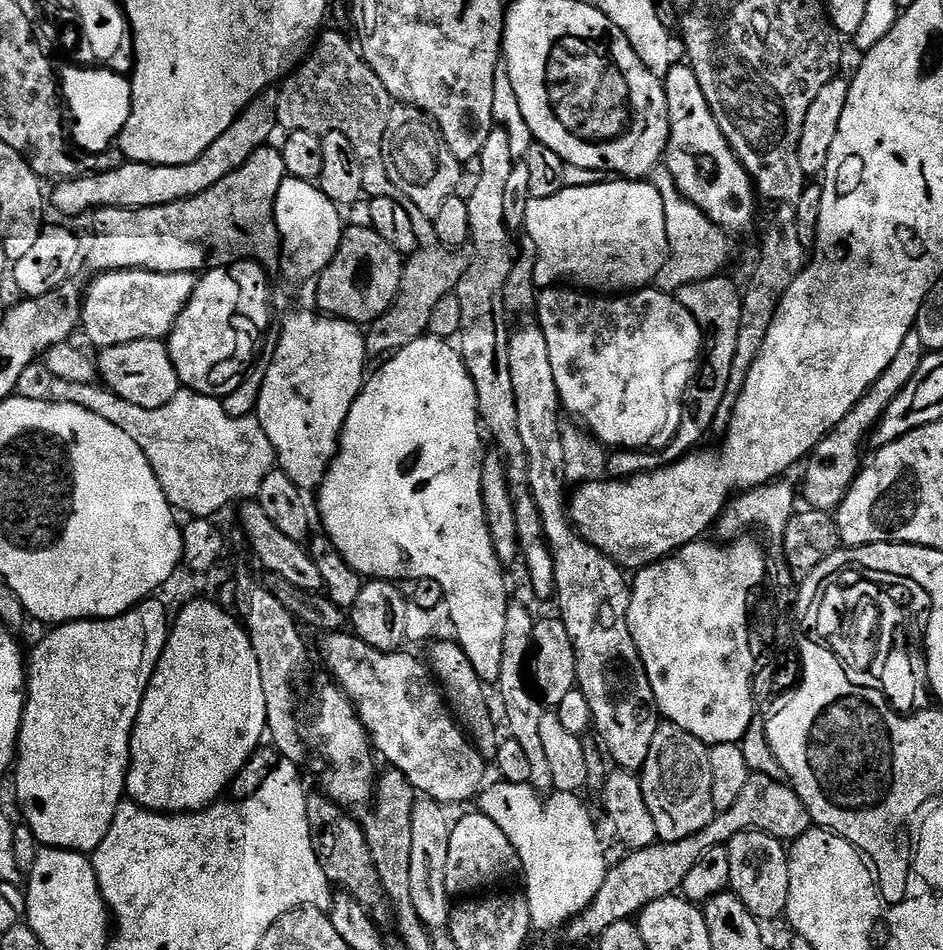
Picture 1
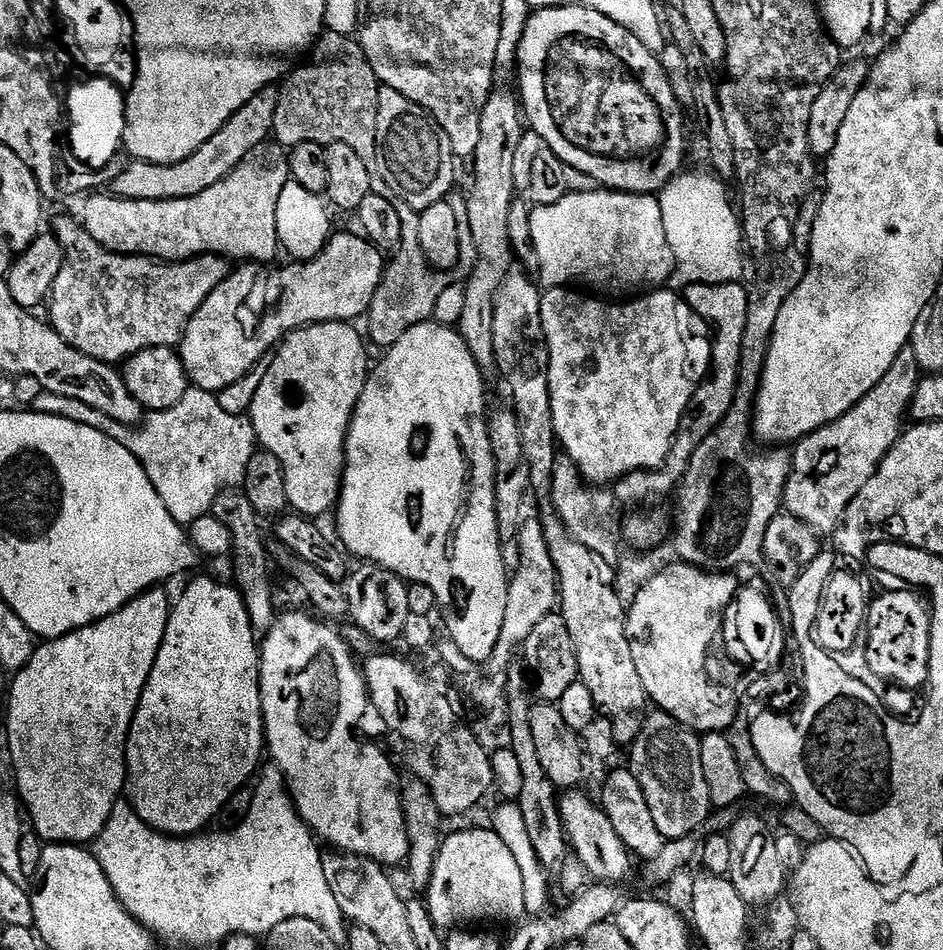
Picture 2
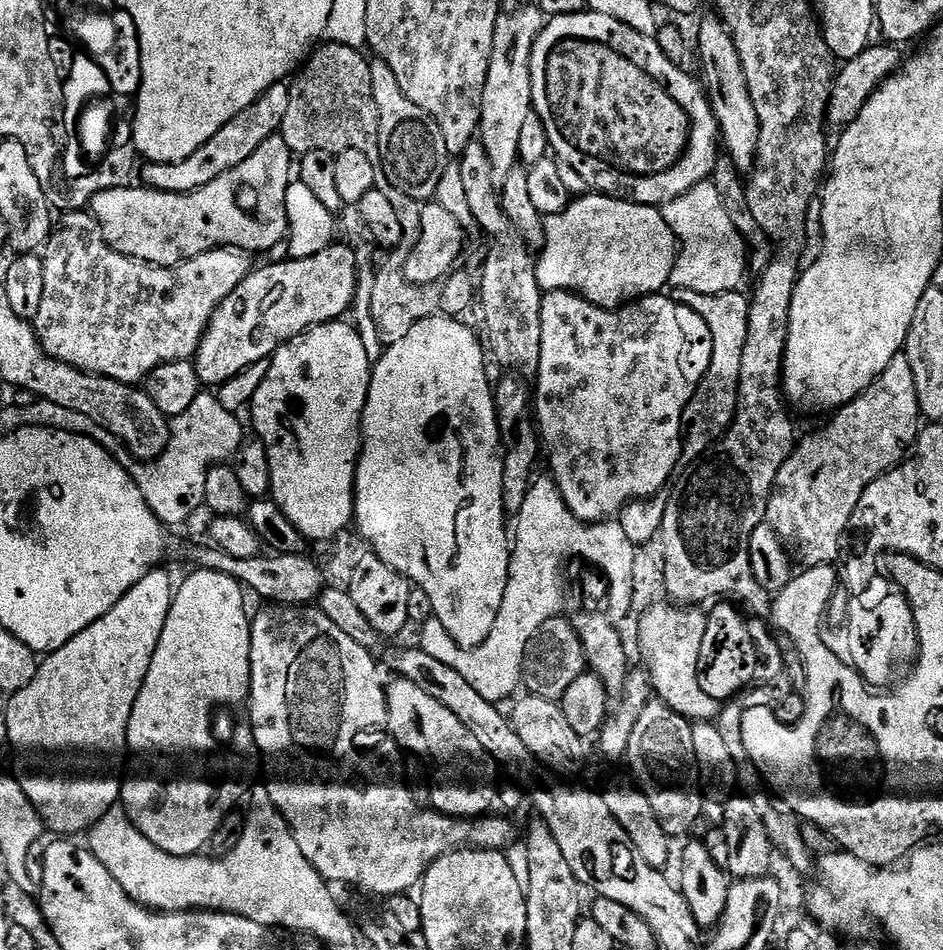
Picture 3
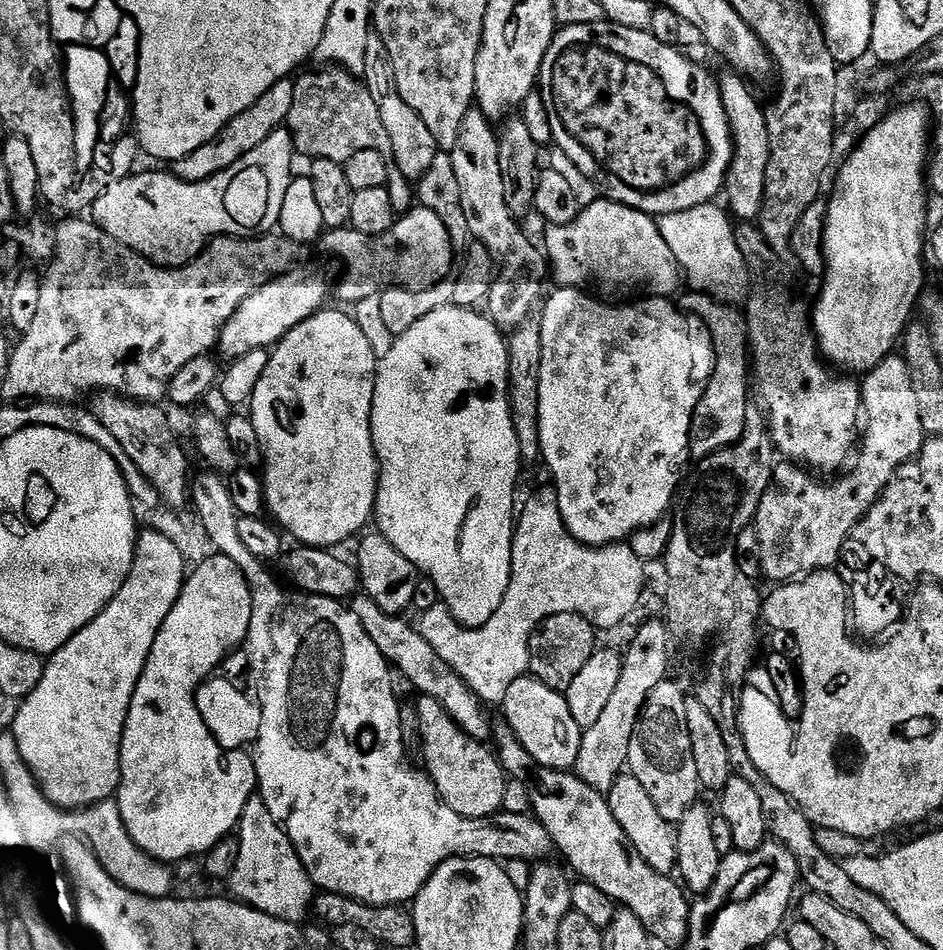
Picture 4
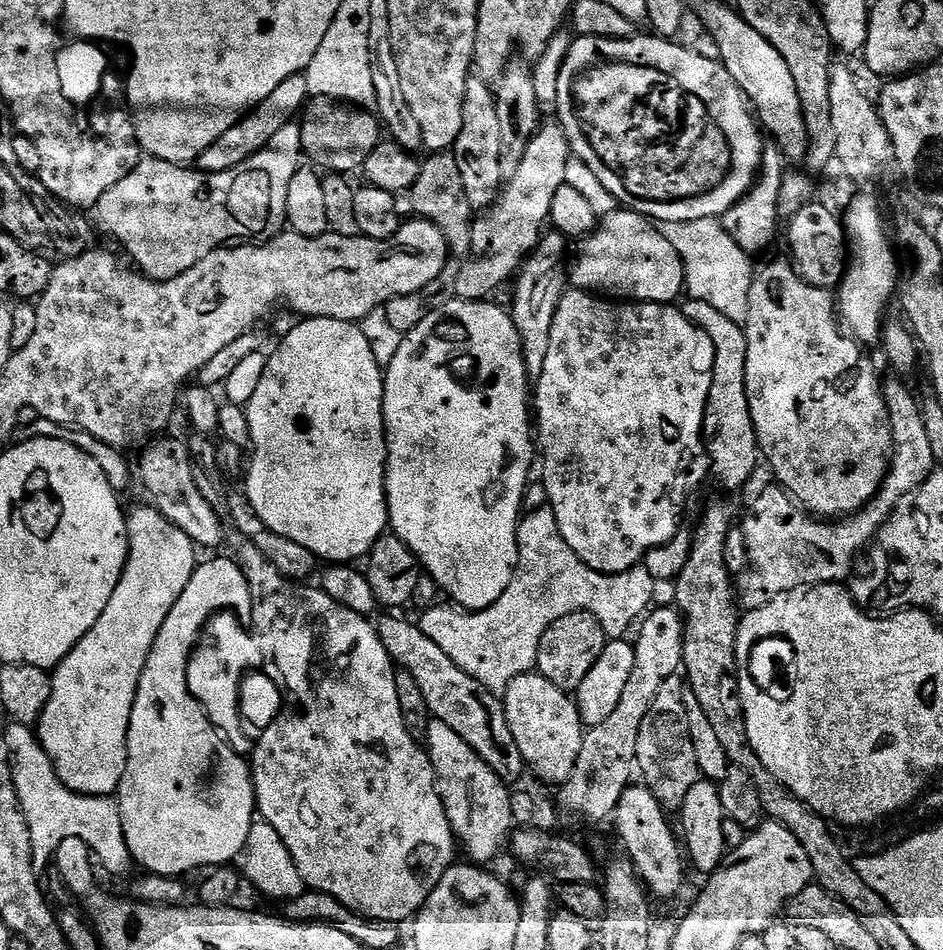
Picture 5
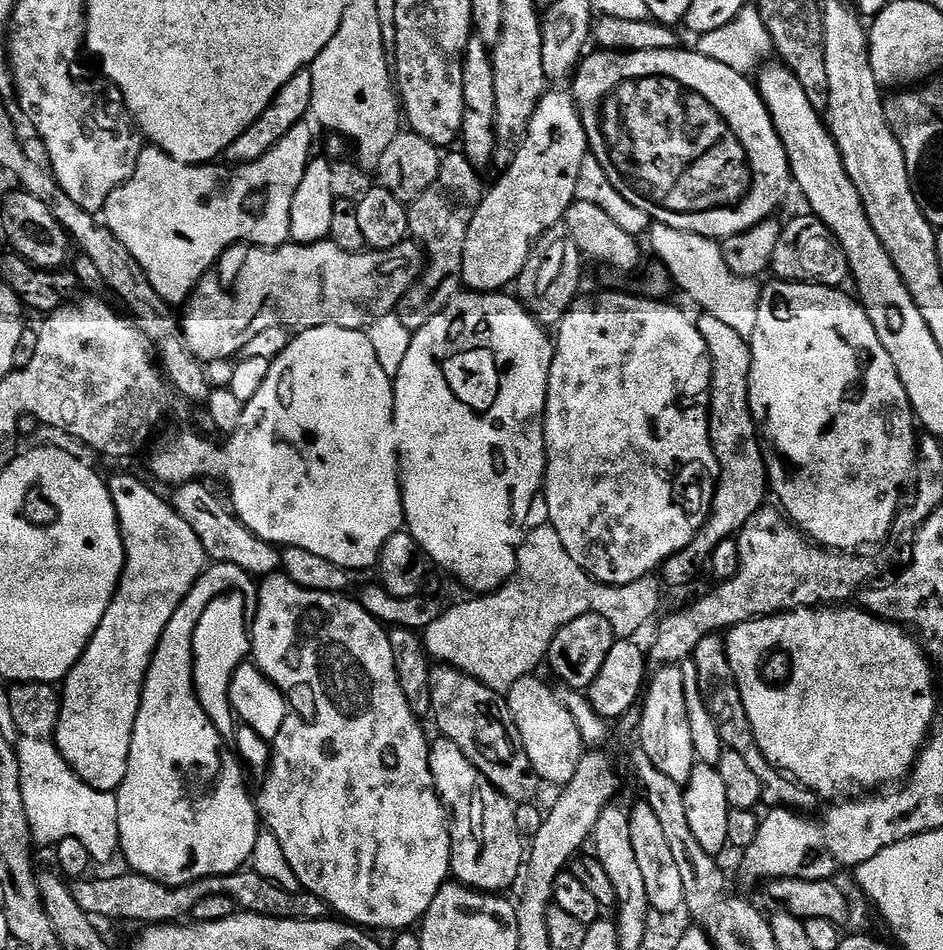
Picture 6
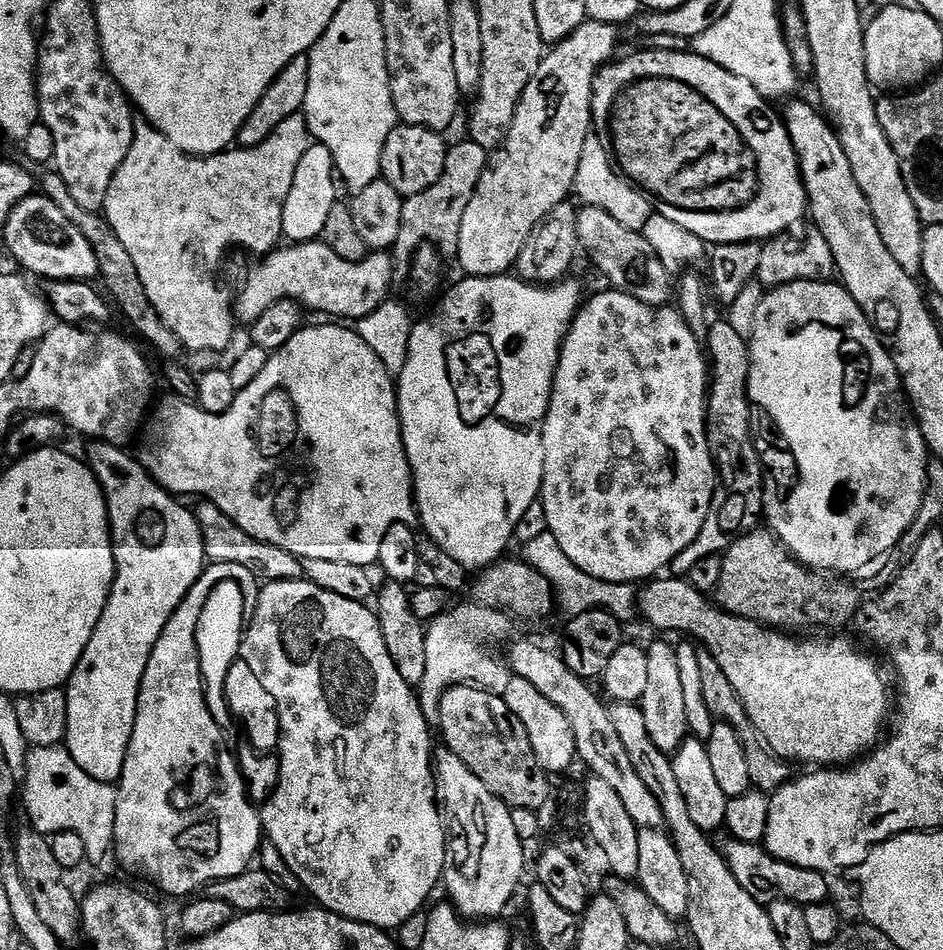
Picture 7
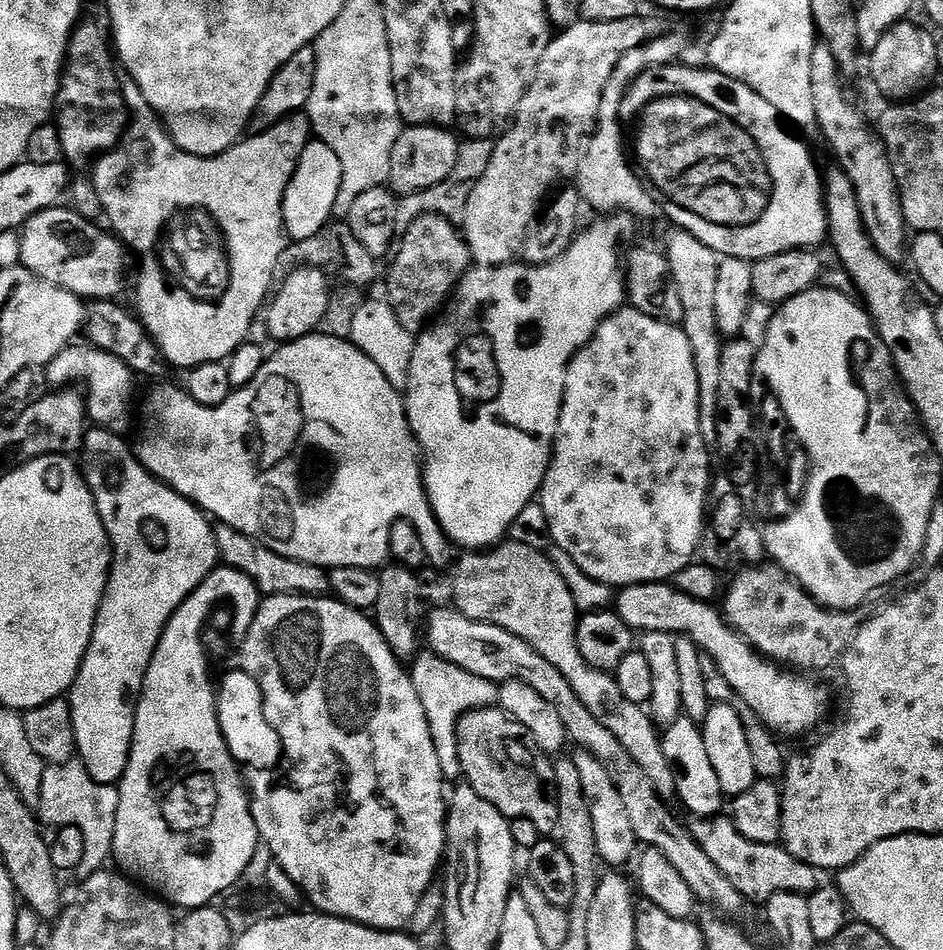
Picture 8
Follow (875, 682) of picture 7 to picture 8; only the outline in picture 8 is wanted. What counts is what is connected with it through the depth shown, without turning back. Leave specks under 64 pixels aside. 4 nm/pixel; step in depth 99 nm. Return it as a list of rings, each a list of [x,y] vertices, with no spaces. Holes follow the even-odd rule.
[[[668,582],[632,584],[619,589],[614,596],[614,611],[622,618],[622,622],[626,622],[626,626],[632,628],[633,633],[671,632],[696,643],[701,653],[716,663],[722,678],[734,686],[738,698],[742,698],[742,702],[754,710],[757,718],[772,733],[781,737],[800,736],[811,728],[819,729],[829,719],[827,690],[819,688],[812,678],[796,680],[795,671],[785,670],[767,656],[761,656],[728,623],[721,609],[712,607],[716,606],[706,600],[690,598],[690,594],[682,594]]]

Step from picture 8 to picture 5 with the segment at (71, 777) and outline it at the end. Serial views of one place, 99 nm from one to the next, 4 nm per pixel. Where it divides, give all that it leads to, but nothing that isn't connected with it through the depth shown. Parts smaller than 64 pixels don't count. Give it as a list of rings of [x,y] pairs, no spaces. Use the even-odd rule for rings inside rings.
[[[12,722],[7,726],[9,728],[3,729],[2,734],[12,759],[12,777],[18,802],[24,811],[30,830],[30,842],[35,851],[52,854],[66,838],[82,838],[99,867],[101,864],[112,876],[126,875],[134,868],[134,861],[126,846],[119,803],[107,796],[83,796],[70,791],[52,768],[50,758],[35,731],[27,724]]]

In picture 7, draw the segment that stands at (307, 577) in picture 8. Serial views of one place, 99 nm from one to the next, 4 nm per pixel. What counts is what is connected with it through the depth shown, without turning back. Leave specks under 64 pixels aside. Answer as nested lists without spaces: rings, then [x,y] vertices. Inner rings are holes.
[[[207,502],[197,503],[194,515],[200,523],[200,529],[204,535],[204,555],[214,564],[233,564],[234,566],[246,566],[250,574],[257,581],[270,580],[299,580],[304,574],[304,565],[299,556],[290,554],[278,546],[270,546],[266,542],[254,539],[246,530],[242,530],[218,506]]]

